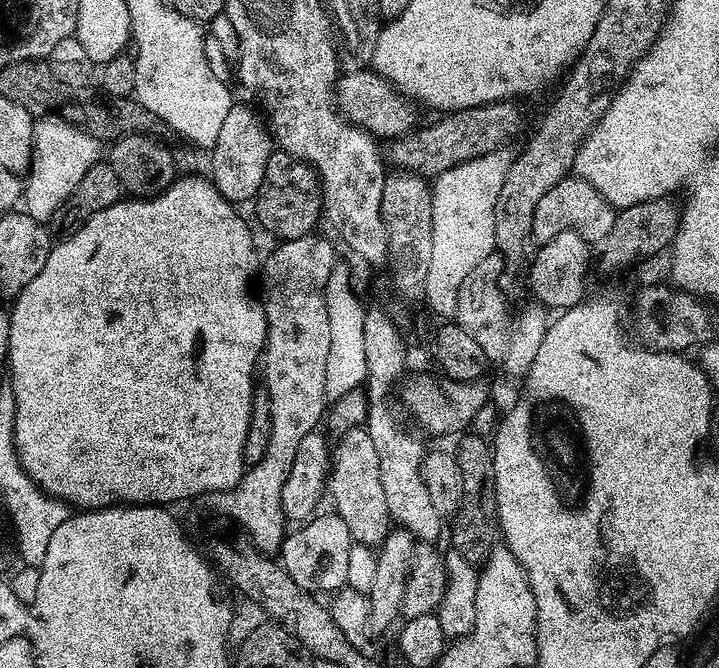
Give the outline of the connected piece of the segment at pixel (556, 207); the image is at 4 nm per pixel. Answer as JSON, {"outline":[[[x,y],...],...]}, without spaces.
{"outline":[[[567,176],[558,181],[538,200],[531,222],[532,241],[541,246],[562,231],[573,231],[590,244],[600,243],[612,230],[617,211],[604,195],[577,176]]]}

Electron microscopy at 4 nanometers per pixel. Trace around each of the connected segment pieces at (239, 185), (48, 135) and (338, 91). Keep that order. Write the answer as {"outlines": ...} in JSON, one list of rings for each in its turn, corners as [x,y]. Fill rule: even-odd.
{"outlines":[[[[240,102],[233,103],[226,119],[224,119],[222,128],[220,128],[220,134],[215,146],[210,150],[210,173],[208,173],[208,178],[215,186],[215,189],[228,201],[233,204],[246,201],[246,203],[249,203],[258,191],[265,174],[267,160],[273,151],[274,141],[263,117],[258,112],[257,114],[252,112],[246,105],[240,104]]],[[[51,116],[39,119],[33,127],[33,154],[28,175],[23,185],[22,202],[24,210],[35,220],[41,223],[47,221],[46,216],[52,215],[59,207],[60,209],[67,203],[73,190],[81,182],[82,178],[89,172],[95,163],[100,159],[101,143],[89,135],[85,130],[80,129]]],[[[352,70],[344,75],[339,77],[335,85],[334,104],[357,128],[363,128],[376,138],[381,138],[380,136],[395,138],[405,136],[407,132],[417,127],[417,105],[403,92],[399,92],[395,86],[388,83],[384,77],[376,75],[371,70]]]]}

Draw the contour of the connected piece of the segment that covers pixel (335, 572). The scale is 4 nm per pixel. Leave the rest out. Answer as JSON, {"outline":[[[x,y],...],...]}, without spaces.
{"outline":[[[339,514],[332,516],[317,515],[303,525],[301,532],[287,537],[280,548],[284,551],[285,563],[289,571],[306,585],[309,594],[328,592],[331,588],[345,587],[344,579],[348,576],[348,563],[352,560],[354,539],[348,527],[348,521]]]}

